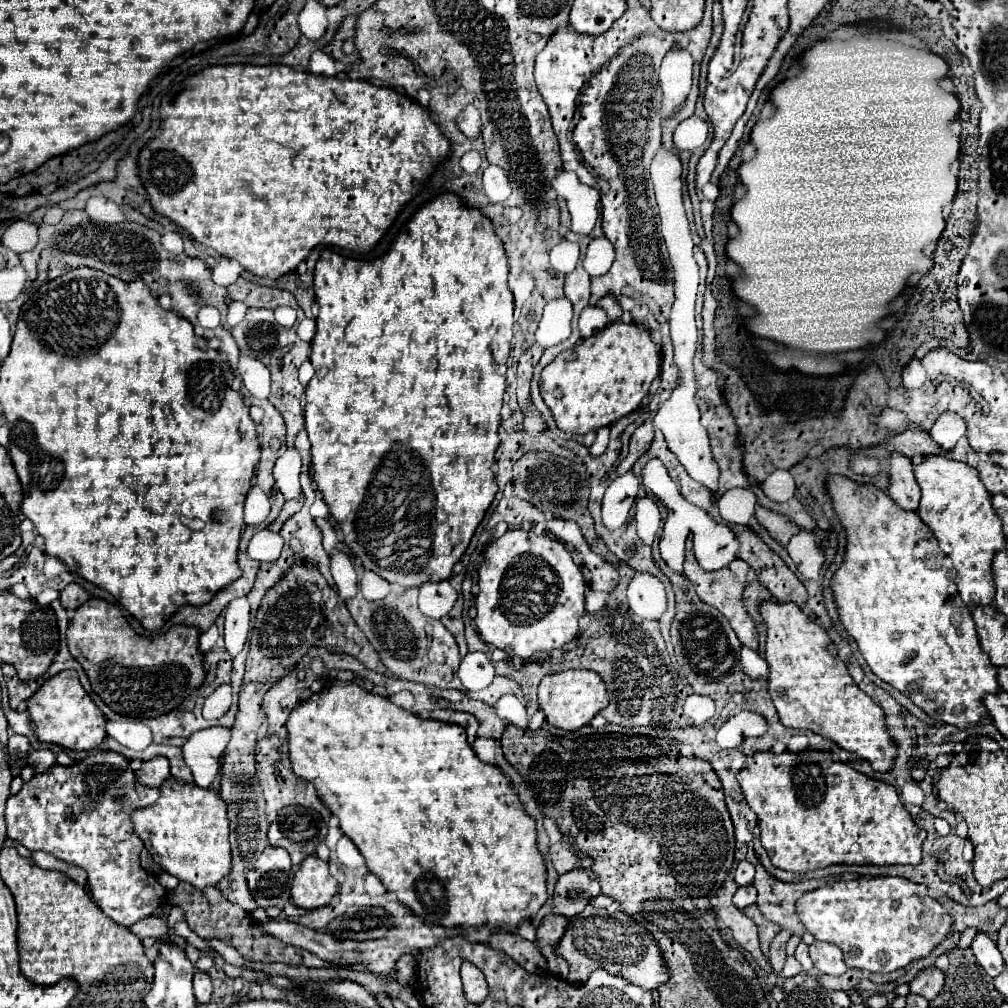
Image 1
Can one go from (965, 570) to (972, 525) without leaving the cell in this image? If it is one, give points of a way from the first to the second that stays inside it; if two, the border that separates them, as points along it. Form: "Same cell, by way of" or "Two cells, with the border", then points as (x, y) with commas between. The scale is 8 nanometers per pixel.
Same cell, by way of (959, 566), (956, 561), (968, 547)

